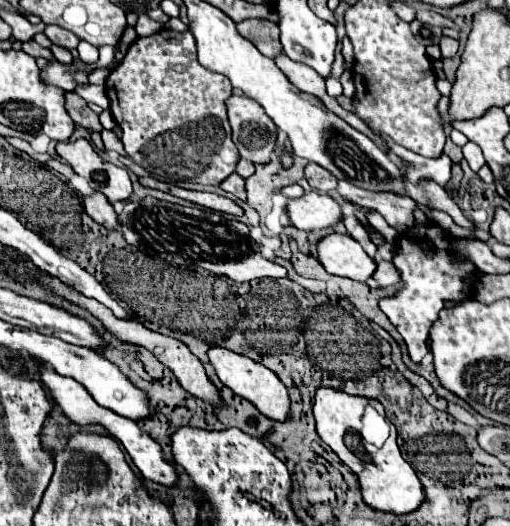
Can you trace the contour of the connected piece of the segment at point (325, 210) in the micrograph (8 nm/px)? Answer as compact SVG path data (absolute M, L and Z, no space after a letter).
M304 193L298 199L288 199L286 213L290 225L302 231L320 231L342 219L340 205L320 193Z

